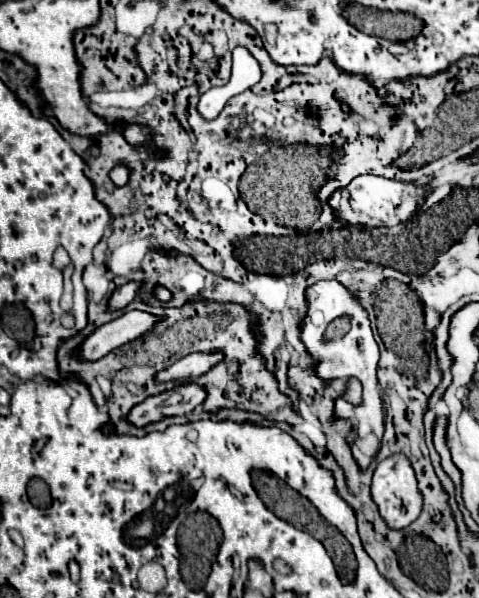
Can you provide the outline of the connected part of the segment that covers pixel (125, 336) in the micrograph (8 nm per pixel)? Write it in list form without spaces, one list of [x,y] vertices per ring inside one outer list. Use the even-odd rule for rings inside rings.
[[[127,311],[121,317],[95,329],[95,333],[91,333],[77,347],[75,357],[79,361],[97,361],[97,359],[105,357],[109,351],[147,333],[155,325],[157,319],[159,317],[143,313],[143,311]]]

